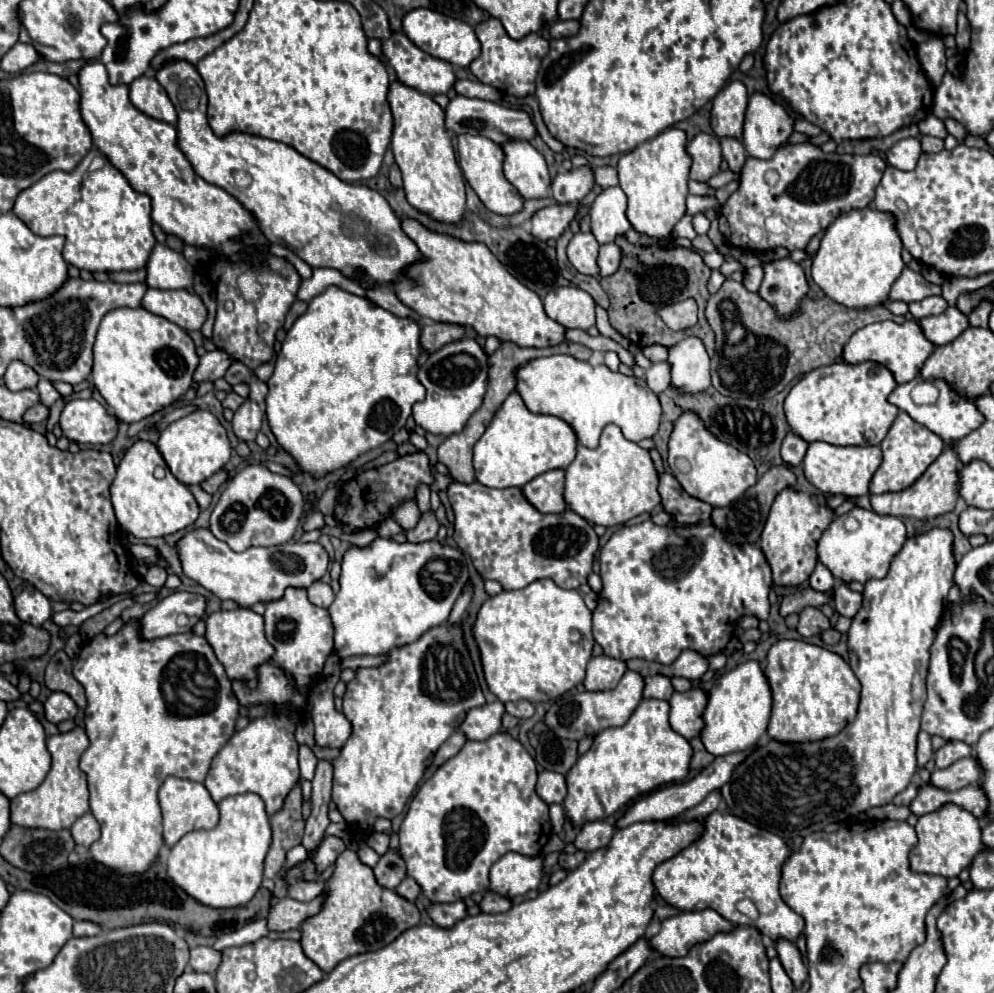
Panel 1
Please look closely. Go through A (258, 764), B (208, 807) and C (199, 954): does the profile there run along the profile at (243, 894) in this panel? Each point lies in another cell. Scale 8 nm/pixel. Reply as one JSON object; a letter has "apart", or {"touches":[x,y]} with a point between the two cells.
{"A":{"touches":[246,793]},"B":{"touches":[200,829]},"C":"apart"}

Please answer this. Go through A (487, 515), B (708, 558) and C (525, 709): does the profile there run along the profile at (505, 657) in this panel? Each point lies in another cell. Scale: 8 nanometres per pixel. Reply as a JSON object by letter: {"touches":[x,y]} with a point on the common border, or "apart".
{"A":{"touches":[540,579]},"B":{"touches":[591,628]},"C":{"touches":[519,700]}}

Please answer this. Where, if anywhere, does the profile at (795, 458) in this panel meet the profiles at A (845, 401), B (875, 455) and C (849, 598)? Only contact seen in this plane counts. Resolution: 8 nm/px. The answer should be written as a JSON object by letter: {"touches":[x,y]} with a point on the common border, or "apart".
{"A":{"touches":[799,436]},"B":{"touches":[804,455]},"C":"apart"}

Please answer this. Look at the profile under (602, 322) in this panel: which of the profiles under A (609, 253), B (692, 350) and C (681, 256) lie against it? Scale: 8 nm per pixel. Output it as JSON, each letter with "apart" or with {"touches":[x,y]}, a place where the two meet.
{"A":"apart","B":"apart","C":{"touches":[619,332]}}

